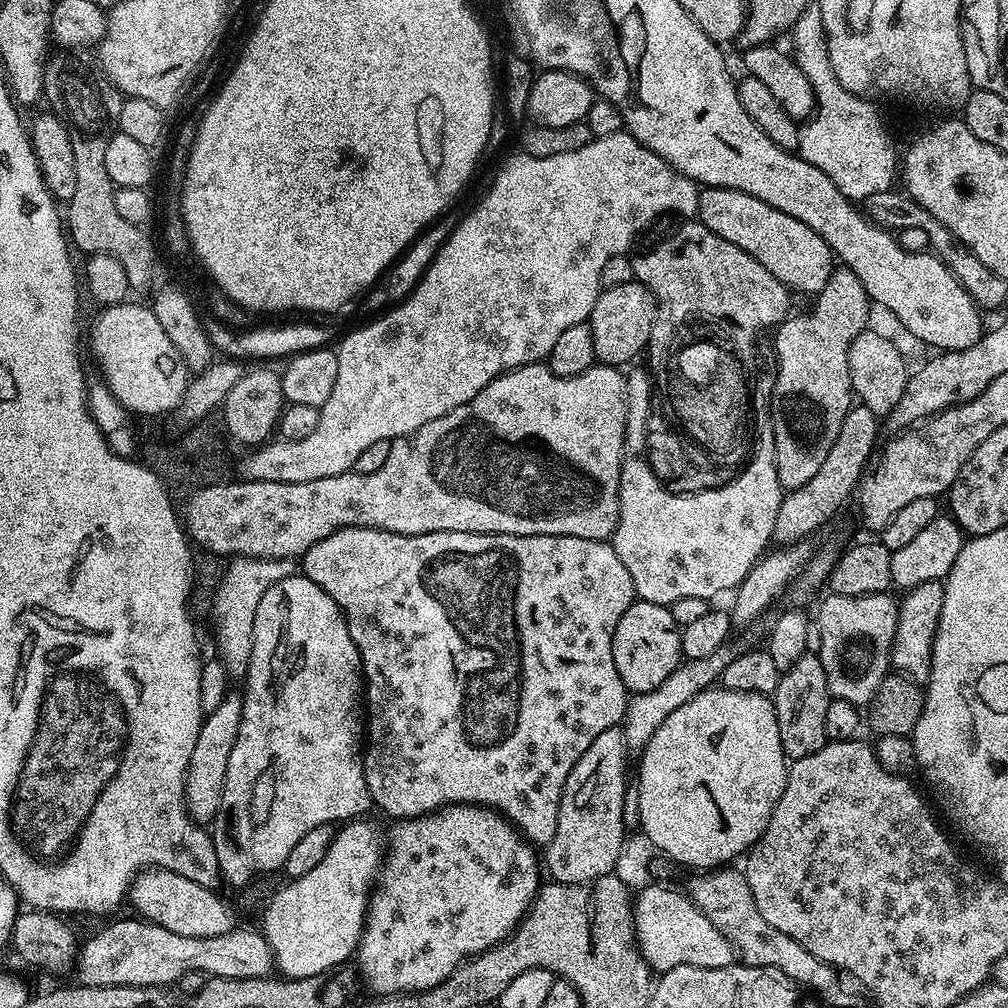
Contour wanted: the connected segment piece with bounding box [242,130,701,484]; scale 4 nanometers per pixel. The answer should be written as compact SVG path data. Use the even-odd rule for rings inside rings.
M621 130L616 133L612 133L609 136L597 136L590 141L586 146L582 146L582 150L570 150L570 154L554 154L554 158L534 158L533 156L525 156L523 154L517 154L513 160L508 160L500 168L500 173L492 180L492 185L488 188L488 193L480 200L480 205L465 218L464 221L457 223L448 233L448 239L440 247L440 251L437 252L434 261L425 269L424 274L418 285L412 289L412 292L407 295L405 299L401 299L396 309L393 312L391 310L385 311L381 320L376 320L373 324L368 324L365 328L360 328L357 332L352 332L344 341L341 342L340 348L336 352L338 358L338 382L334 382L334 390L330 390L330 398L326 398L326 402L320 407L320 417L318 418L318 430L314 430L308 435L307 438L301 440L281 440L277 439L276 444L273 442L265 443L263 446L257 447L244 460L244 473L242 473L243 479L246 480L269 480L270 482L314 482L314 478L330 478L331 476L337 476L343 472L351 472L355 469L356 463L358 462L358 454L362 454L362 450L366 450L366 446L371 446L373 442L382 442L383 440L395 440L398 436L409 436L414 430L418 430L418 426L426 426L426 422L434 422L434 418L442 418L442 414L446 414L450 410L454 410L458 406L462 406L466 402L470 402L470 398L474 398L474 394L478 394L478 390L482 390L491 380L498 378L504 372L513 372L515 368L521 368L527 364L534 364L543 361L550 354L550 350L554 350L554 342L558 342L558 337L566 331L566 326L574 326L575 324L582 324L587 321L588 317L591 316L594 310L594 302L599 298L602 285L600 279L602 278L602 268L606 262L610 261L610 258L614 258L615 255L625 255L629 251L627 249L636 240L636 235L647 226L651 220L659 218L663 212L676 212L680 211L684 218L692 218L699 213L700 210L700 193L701 189L698 187L695 180L684 176L677 170L677 168L670 167L665 160L662 159L658 154L654 154L648 147L640 143L639 139L635 135L631 136L628 130Z

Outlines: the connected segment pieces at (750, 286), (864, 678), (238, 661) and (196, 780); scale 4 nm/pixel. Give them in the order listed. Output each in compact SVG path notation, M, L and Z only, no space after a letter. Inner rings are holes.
M696 218L689 219L681 228L674 229L661 244L654 245L649 252L642 253L638 258L636 256L632 260L632 266L635 279L648 287L656 299L656 317L646 349L649 365L657 364L662 358L664 344L671 335L672 324L680 324L680 320L684 320L688 312L692 314L720 312L720 316L732 316L736 324L744 324L745 327L758 324L762 330L779 325L790 312L788 309L790 289L782 282L778 282L778 278L774 278L774 274L770 274L770 270L766 270L762 262L746 254L746 250L734 246L734 242L726 242L726 238L718 238L718 234L714 234Z
M888 594L825 596L818 617L822 630L822 646L818 655L826 670L829 697L867 706L872 703L878 686L890 672L892 642L898 626L897 601L891 600Z
M238 556L227 561L223 576L214 588L211 615L216 620L214 639L219 659L224 661L229 677L247 677L250 654L254 646L254 614L258 614L258 602L262 594L282 578L293 575L293 561L255 560L252 556Z
M236 690L229 691L222 706L207 713L200 723L198 742L194 742L194 754L190 754L190 766L184 779L184 801L188 815L201 826L211 825L220 814L222 790L226 786L226 766L230 762L230 750L234 750L234 742L238 742L243 706L243 695Z

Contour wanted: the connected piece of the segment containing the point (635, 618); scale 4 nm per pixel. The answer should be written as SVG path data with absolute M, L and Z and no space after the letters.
M637 599L622 614L614 630L614 666L622 678L629 693L646 692L662 686L676 667L682 663L680 650L680 628L674 622L671 607L663 604L651 604Z

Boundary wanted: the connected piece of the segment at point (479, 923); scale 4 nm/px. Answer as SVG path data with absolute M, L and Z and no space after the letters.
M449 804L438 812L427 812L425 816L393 825L392 833L386 836L382 883L368 897L364 932L354 953L359 979L372 991L369 993L377 997L425 992L446 982L465 960L507 940L542 887L542 864L537 849L491 808L478 804Z

